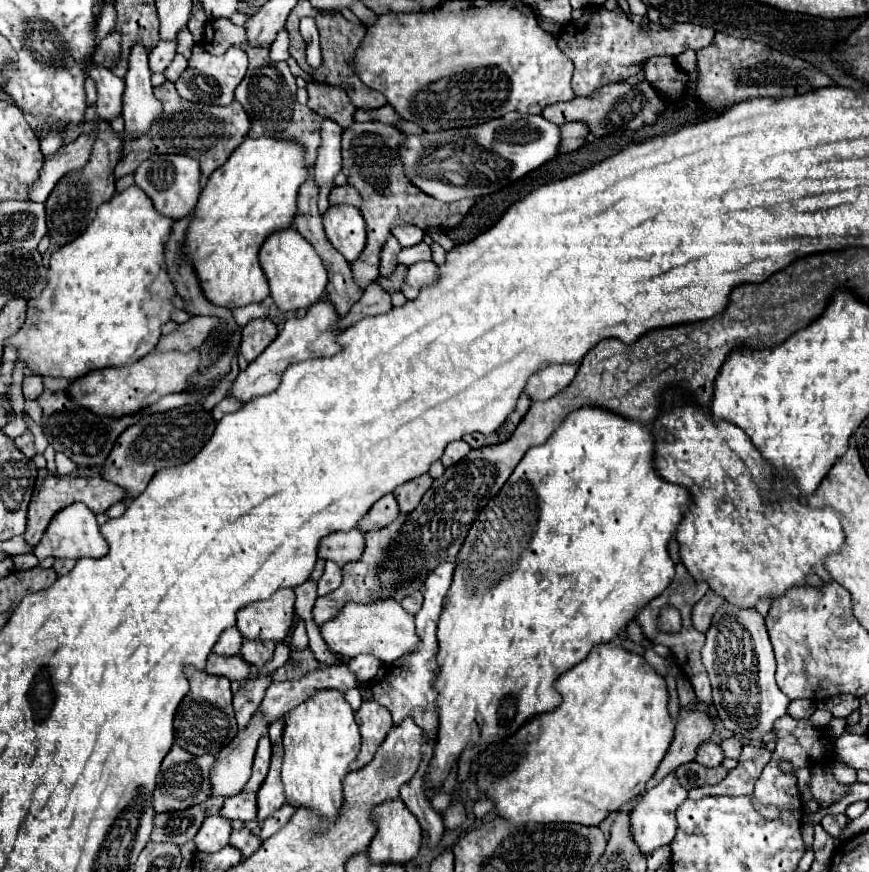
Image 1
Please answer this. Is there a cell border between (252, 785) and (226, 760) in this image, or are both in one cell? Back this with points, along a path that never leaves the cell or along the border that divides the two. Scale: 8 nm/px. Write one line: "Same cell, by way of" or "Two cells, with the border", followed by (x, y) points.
Two cells, with the border (244, 790), (252, 773), (259, 739), (268, 735)

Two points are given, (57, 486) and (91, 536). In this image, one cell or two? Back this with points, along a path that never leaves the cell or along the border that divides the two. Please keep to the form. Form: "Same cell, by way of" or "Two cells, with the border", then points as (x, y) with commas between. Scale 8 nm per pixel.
Two cells, with the border (36, 546), (43, 538), (53, 517), (61, 509), (76, 502), (82, 502), (82, 504), (87, 505), (96, 514)

